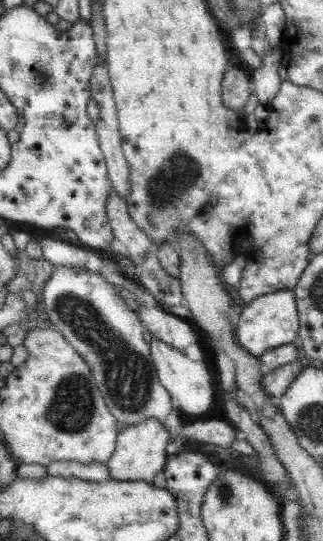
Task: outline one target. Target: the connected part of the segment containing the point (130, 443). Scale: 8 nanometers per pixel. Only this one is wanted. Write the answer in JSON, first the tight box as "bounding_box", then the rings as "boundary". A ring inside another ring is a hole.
{"bounding_box":[107,418,174,482],"boundary":[[[149,418],[142,424],[127,425],[118,438],[117,450],[107,462],[111,475],[116,480],[154,482],[154,478],[165,470],[169,460],[167,449],[174,438],[172,432],[157,418]]]}

